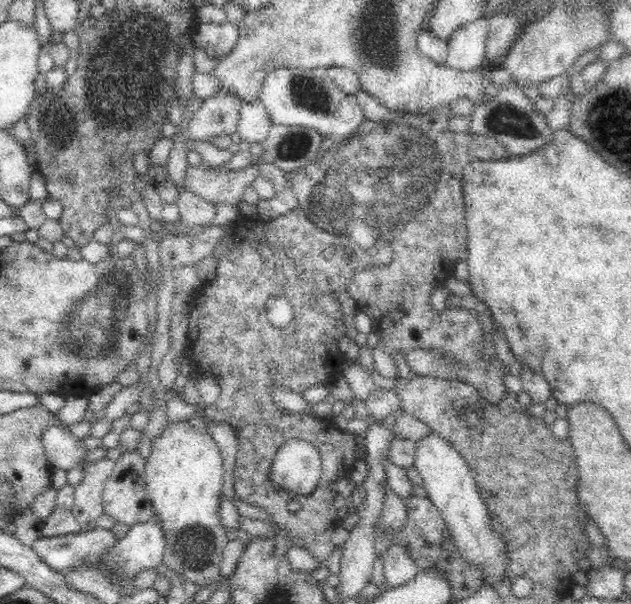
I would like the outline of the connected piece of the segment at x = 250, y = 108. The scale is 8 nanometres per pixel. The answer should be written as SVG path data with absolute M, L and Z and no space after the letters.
M252 100L242 106L238 125L241 140L248 144L262 144L268 136L271 120L262 102Z

